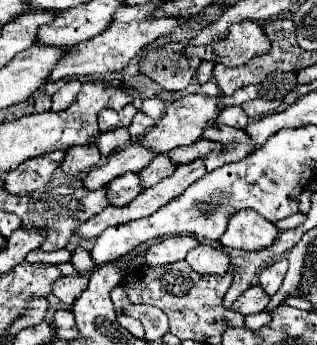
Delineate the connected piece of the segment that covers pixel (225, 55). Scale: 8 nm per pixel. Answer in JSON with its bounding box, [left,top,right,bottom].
[185,22,269,66]

